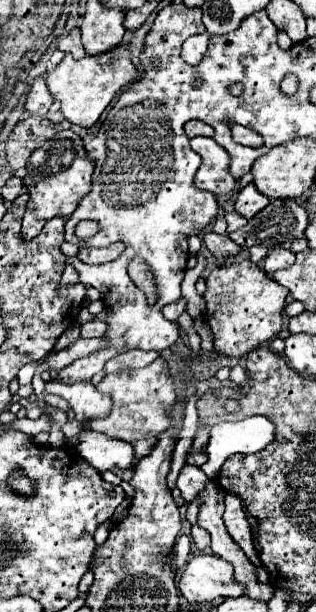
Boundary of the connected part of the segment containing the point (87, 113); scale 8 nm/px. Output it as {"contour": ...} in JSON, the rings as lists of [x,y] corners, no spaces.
{"contour":[[[121,42],[119,46],[111,48],[109,52],[99,54],[99,56],[85,56],[81,60],[73,60],[73,56],[67,54],[45,76],[45,82],[47,82],[53,98],[61,104],[61,112],[65,118],[83,128],[91,128],[99,120],[99,116],[107,108],[107,104],[115,98],[115,94],[121,88],[135,82],[137,74],[139,72],[131,60],[131,46],[127,42]]]}

